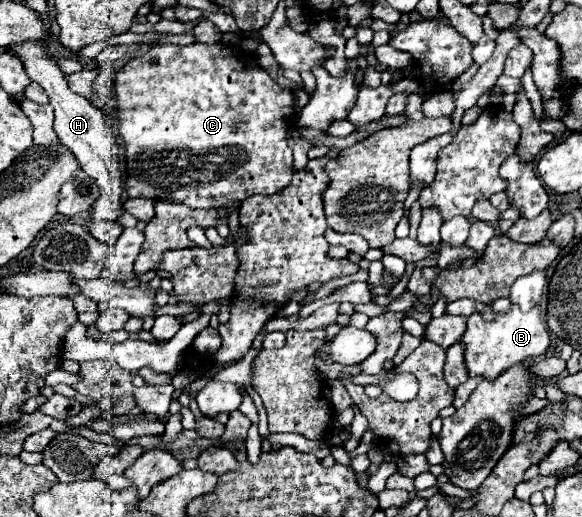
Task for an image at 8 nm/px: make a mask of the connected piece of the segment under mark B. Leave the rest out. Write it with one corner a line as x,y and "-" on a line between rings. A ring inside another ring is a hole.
512,304
510,312
494,314
492,322
486,322
482,318
482,314
476,312
468,318
468,328
466,328
462,340
466,344
466,364
468,364
470,376
480,374
490,380
494,380
500,372
504,372
506,368
518,364
526,358
538,358
538,356
546,354
546,350
550,348
550,332
546,328
546,322
542,318
538,304
532,310
528,310
526,314
520,312
520,308
516,304

